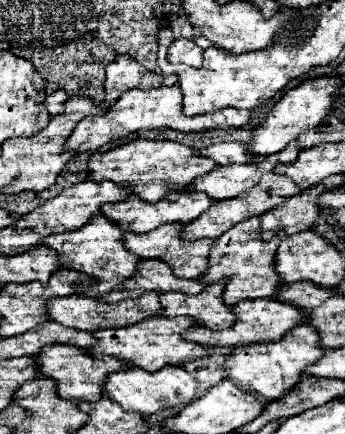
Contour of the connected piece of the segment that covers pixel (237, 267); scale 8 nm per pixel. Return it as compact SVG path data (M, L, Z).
M228 230L228 232L224 232L224 236L220 236L214 242L214 246L212 246L210 254L208 254L210 270L208 270L208 274L202 280L206 284L224 280L226 282L224 302L230 304L230 306L238 304L240 300L272 298L280 290L280 284L284 284L284 280L276 272L276 250L278 250L278 244L280 244L278 236L274 236L268 242L264 242L262 238L250 238L250 240L244 240L244 242L230 240L230 230Z

